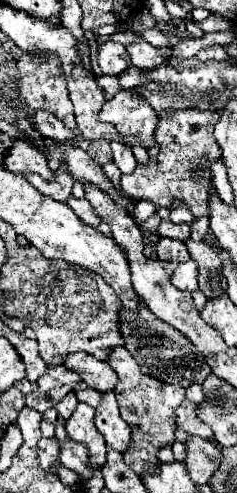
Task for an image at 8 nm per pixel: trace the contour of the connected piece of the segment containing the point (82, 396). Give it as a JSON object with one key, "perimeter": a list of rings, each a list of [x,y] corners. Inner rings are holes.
{"perimeter":[[[79,381],[73,391],[75,391],[75,395],[77,395],[79,401],[83,401],[83,403],[87,403],[91,407],[97,407],[99,405],[99,399],[103,397],[101,391],[95,391],[95,389],[87,387],[87,383],[83,383],[83,381]]]}

